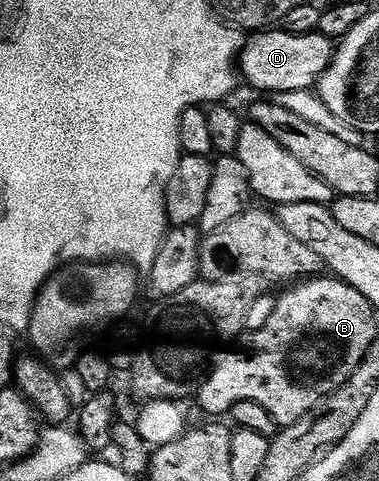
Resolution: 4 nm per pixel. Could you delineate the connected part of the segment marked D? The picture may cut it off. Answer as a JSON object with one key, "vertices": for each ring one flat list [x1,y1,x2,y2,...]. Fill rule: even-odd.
{"vertices":[[261,31,250,37,253,38,246,45,244,42,239,53,239,73,244,84,246,81,247,84,254,85,257,89,262,89,265,92,262,94,265,95,299,93,312,90,317,82,320,81,323,71,327,71,335,48,334,42,330,38,324,37,322,33,318,32,308,33,307,35,291,35,280,31]]}

